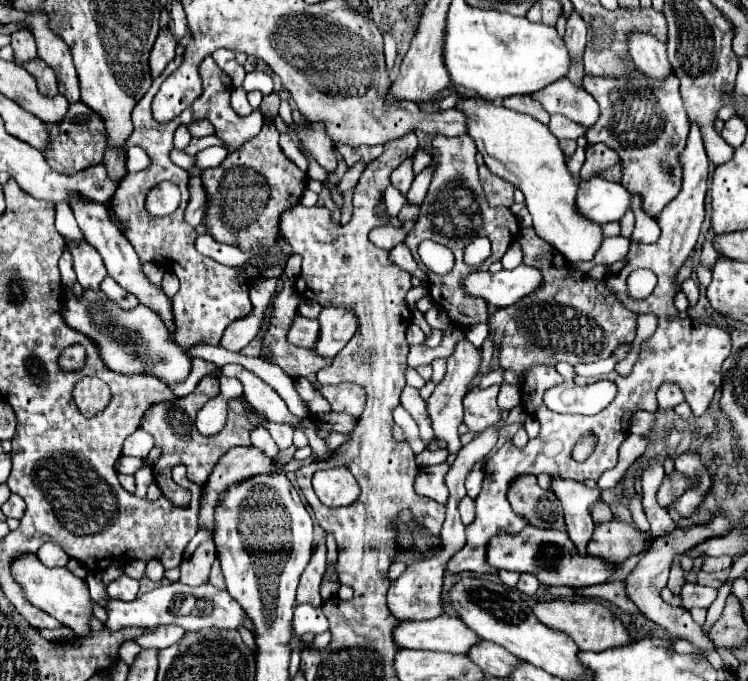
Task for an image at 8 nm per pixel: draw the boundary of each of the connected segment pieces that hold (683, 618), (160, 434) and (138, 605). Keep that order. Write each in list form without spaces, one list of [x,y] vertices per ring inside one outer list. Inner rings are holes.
[[[720,512],[708,526],[694,526],[694,528],[688,528],[688,530],[676,530],[670,536],[654,540],[654,548],[648,554],[644,554],[640,558],[638,566],[626,576],[626,580],[624,580],[624,584],[626,584],[626,596],[638,606],[638,610],[648,620],[664,626],[670,632],[670,636],[674,636],[674,638],[686,638],[686,640],[690,640],[692,644],[696,644],[700,648],[714,650],[712,642],[702,634],[702,628],[692,620],[690,612],[684,612],[684,608],[674,608],[674,606],[666,604],[660,598],[660,590],[668,582],[668,572],[670,572],[670,564],[672,564],[674,554],[684,554],[690,546],[696,546],[698,542],[704,542],[706,538],[712,538],[712,536],[724,536],[728,532],[730,532],[730,520],[728,520],[728,516],[724,512]]]
[[[206,376],[202,378],[202,382],[196,386],[196,390],[192,394],[188,394],[186,398],[176,398],[172,402],[160,402],[160,404],[154,404],[142,418],[142,430],[150,432],[154,436],[154,442],[156,446],[162,446],[164,450],[164,456],[162,456],[162,462],[158,462],[158,466],[152,468],[154,472],[154,480],[158,482],[162,494],[166,498],[170,498],[172,502],[180,504],[180,507],[186,507],[191,498],[191,494],[187,489],[184,489],[174,480],[172,480],[172,468],[176,464],[184,464],[188,468],[188,480],[192,480],[194,484],[202,486],[202,482],[206,482],[206,478],[210,476],[210,470],[216,466],[216,462],[222,458],[222,454],[226,454],[230,448],[236,448],[236,446],[252,446],[250,442],[250,432],[256,430],[256,426],[248,420],[248,414],[254,410],[244,396],[240,398],[234,398],[230,400],[230,406],[228,406],[228,422],[224,426],[224,430],[218,434],[218,436],[212,436],[212,438],[206,438],[202,436],[200,432],[196,432],[196,426],[194,426],[194,420],[196,420],[196,414],[198,410],[214,396],[218,396],[220,388],[218,388],[218,378],[214,376]]]
[[[180,582],[158,586],[134,602],[122,602],[108,598],[108,622],[110,630],[120,630],[126,626],[164,626],[164,624],[178,624],[186,632],[202,630],[202,628],[238,628],[242,626],[242,618],[246,612],[234,598],[230,598],[228,590],[218,590],[210,582],[200,584],[196,588],[184,586]]]

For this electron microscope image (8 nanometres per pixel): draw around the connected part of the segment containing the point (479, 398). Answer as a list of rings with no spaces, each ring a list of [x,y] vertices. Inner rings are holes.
[[[494,384],[486,390],[480,388],[472,388],[466,398],[464,398],[464,424],[470,428],[470,432],[482,432],[488,426],[498,424],[500,416],[500,408],[496,404],[496,396],[498,396],[500,386]]]

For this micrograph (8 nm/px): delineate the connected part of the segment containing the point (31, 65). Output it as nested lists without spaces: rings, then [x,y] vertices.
[[[36,58],[34,62],[28,62],[24,68],[36,78],[38,90],[40,90],[42,94],[50,94],[50,96],[56,94],[56,74],[54,74],[54,70],[50,70],[40,58]]]

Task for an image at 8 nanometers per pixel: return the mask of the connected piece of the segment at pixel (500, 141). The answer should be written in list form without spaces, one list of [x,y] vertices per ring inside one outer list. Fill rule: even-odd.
[[[462,94],[456,102],[456,108],[466,114],[466,134],[476,142],[476,148],[484,156],[488,170],[524,194],[538,236],[554,246],[568,262],[594,260],[604,240],[602,226],[576,210],[580,178],[570,174],[566,158],[558,146],[558,138],[550,134],[548,126],[526,114],[480,100],[474,94]]]

